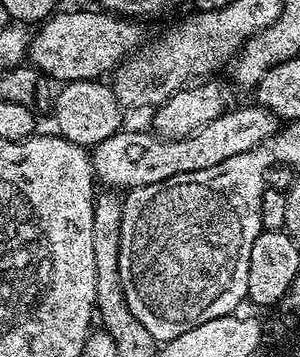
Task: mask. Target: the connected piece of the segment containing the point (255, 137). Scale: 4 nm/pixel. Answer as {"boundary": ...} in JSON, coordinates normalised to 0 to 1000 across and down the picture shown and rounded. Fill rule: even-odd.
{"boundary":[[[850,291],[793,297],[750,308],[740,325],[727,325],[727,336],[700,336],[700,347],[687,347],[660,370],[623,375],[617,387],[540,387],[490,361],[407,359],[380,381],[340,392],[340,403],[303,412],[317,507],[337,524],[423,538],[487,515],[567,504],[567,493],[713,471],[713,459],[740,459],[740,448],[767,448],[767,437],[793,437],[793,426],[833,426],[860,403],[913,384],[927,361],[920,322]]]}

